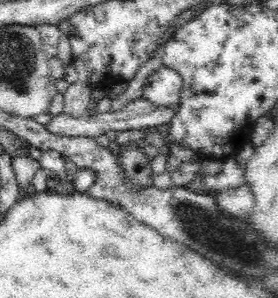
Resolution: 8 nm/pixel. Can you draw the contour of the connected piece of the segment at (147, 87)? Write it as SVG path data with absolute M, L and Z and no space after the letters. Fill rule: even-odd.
M162 65L145 81L143 99L154 106L179 104L182 77L172 68Z

